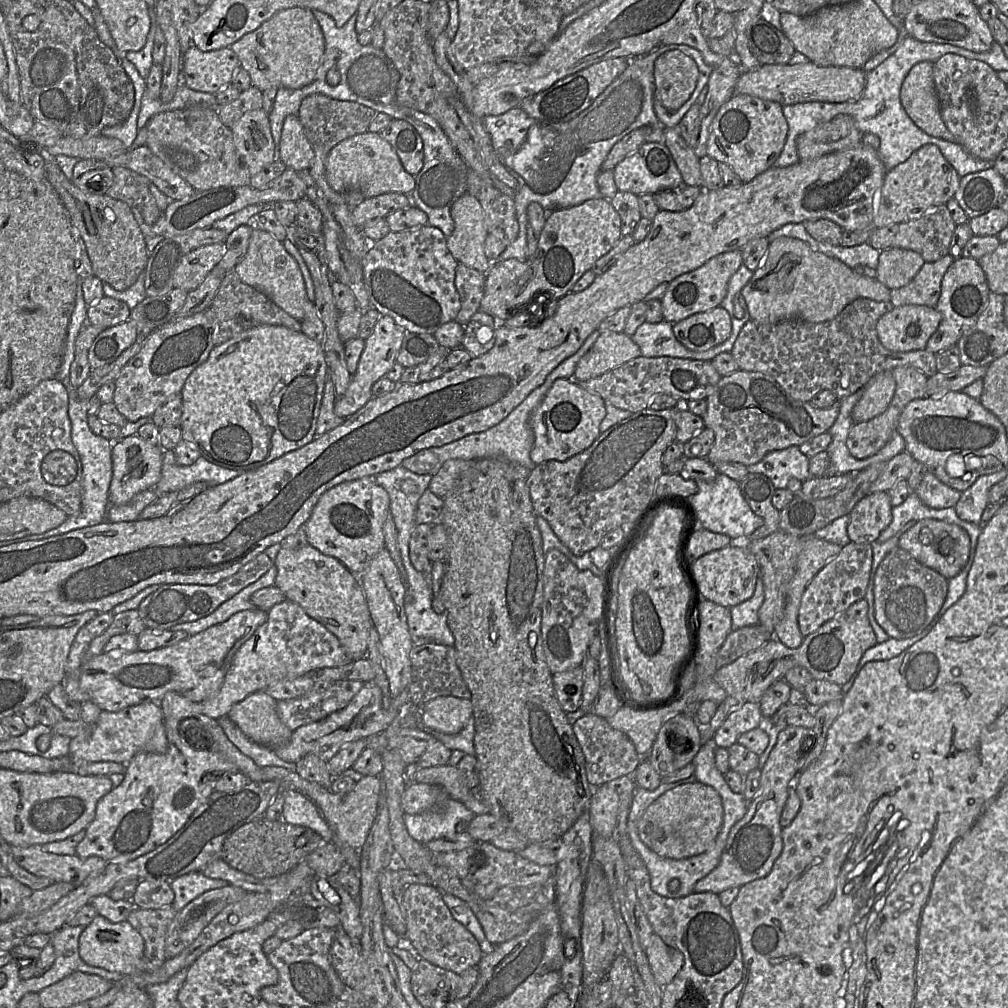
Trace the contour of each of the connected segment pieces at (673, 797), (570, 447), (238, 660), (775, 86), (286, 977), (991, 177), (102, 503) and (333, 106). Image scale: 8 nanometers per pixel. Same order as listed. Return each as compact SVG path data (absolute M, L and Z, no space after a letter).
M695 781L667 790L650 804L638 821L638 833L642 842L658 855L679 860L709 850L722 824L721 796L713 787Z
M557 379L530 418L534 433L531 460L536 465L549 460L566 461L583 452L601 434L599 428L605 416L605 401L600 395L583 389L573 379Z
M285 599L267 611L266 622L241 645L219 692L199 703L200 712L218 720L227 716L234 704L277 681L294 679L324 668L344 666L349 662L351 660L333 633L311 618L299 604Z
M771 64L743 71L735 92L774 101L782 106L805 102L843 103L859 99L866 85L866 73L862 69L844 66L819 66L804 64Z
M310 928L299 935L282 941L267 955L270 964L278 971L276 985L263 987L259 997L283 1007L324 1007L343 999L348 989L342 983L330 961L330 947L335 929Z
M989 168L961 177L953 198L971 219L995 208L1006 185L1005 178Z
M69 389L69 408L68 415L71 421L71 438L77 449L82 464L82 507L77 516L68 516L68 518L58 527L48 530L41 534L25 536L25 540L37 541L54 535L66 534L70 531L95 526L102 523L109 504L109 487L113 474L112 467L112 441L101 436L95 435L88 425L88 407L89 402L80 400L76 389Z
M311 94L301 102L298 120L303 126L305 135L311 144L315 156L309 168L317 188L330 202L346 202L343 194L337 193L329 185L326 178L326 161L331 149L338 143L368 131L368 127L377 112L369 107L353 101L342 101L324 94Z

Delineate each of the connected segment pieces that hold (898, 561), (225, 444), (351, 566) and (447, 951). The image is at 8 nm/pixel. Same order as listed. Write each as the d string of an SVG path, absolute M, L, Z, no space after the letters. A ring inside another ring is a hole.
M897 546L884 557L876 572L874 584L875 618L889 637L896 639L911 638L923 631L929 631L936 622L935 617L940 612L947 594L948 579L921 564L907 551Z
M261 325L243 331L231 339L215 345L208 359L199 365L186 379L180 393L182 399L182 415L179 427L182 432L182 440L197 448L201 453L201 457L229 469L246 472L263 464L267 464L290 451L301 448L316 437L317 419L326 377L327 363L322 343L311 339L301 331L294 331L279 325Z
M363 477L342 482L327 491L318 499L311 516L303 525L308 544L321 553L339 560L353 574L362 575L374 556L385 547L383 525L390 514L390 498L374 477Z
M423 884L406 885L402 913L406 921L406 939L419 959L460 975L476 967L484 955L475 937L453 918L438 888Z

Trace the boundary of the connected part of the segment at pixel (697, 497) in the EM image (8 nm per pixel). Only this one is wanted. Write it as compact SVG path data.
M718 473L712 482L695 480L698 485L697 492L686 500L690 506L696 524L696 530L703 528L711 532L725 534L733 542L743 542L764 523L762 517L756 515L740 490L739 483L727 475Z

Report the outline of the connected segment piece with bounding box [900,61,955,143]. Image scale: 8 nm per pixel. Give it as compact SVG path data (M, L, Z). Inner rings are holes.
M919 62L910 69L901 86L900 100L908 116L922 131L955 143L955 137L941 116L932 63Z

